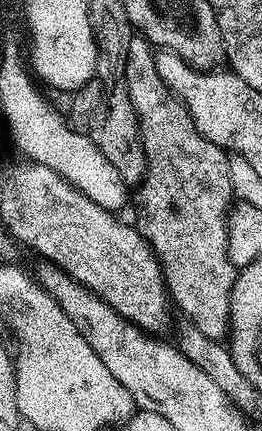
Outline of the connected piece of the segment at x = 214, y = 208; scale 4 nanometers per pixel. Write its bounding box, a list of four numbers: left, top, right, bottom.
[125,37,238,341]

